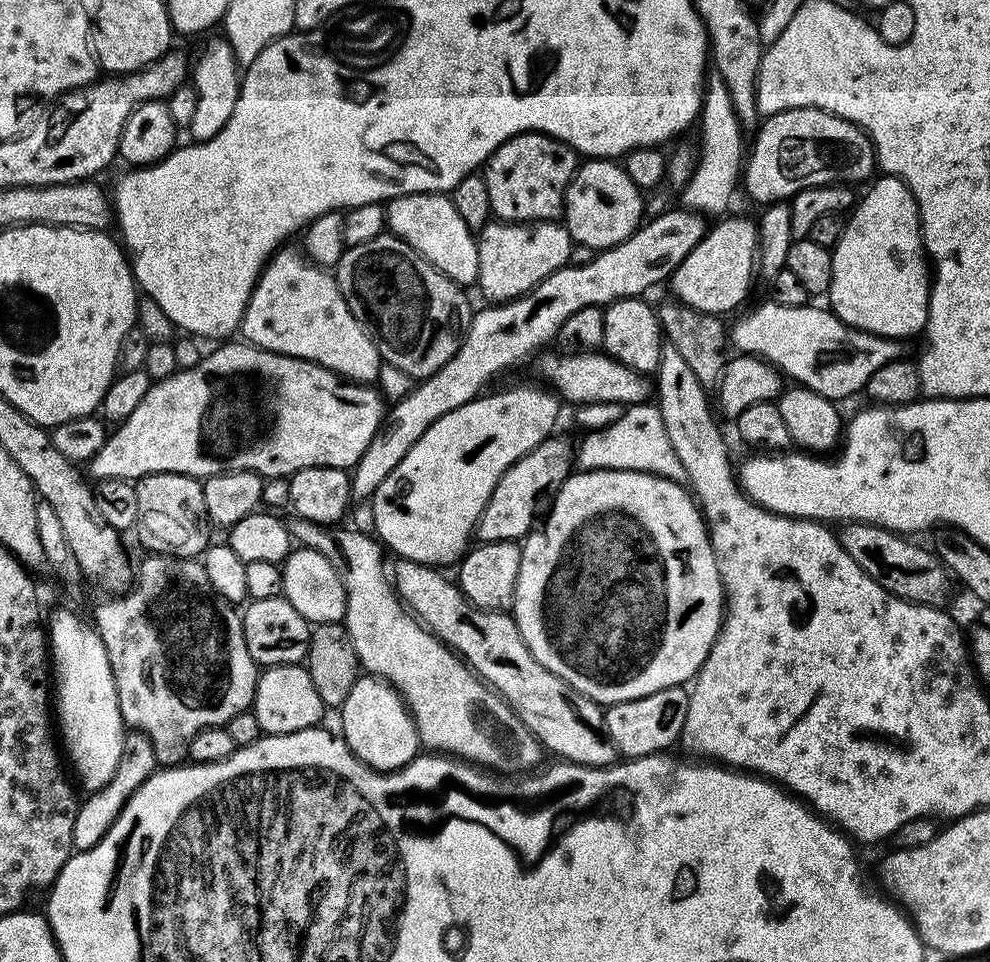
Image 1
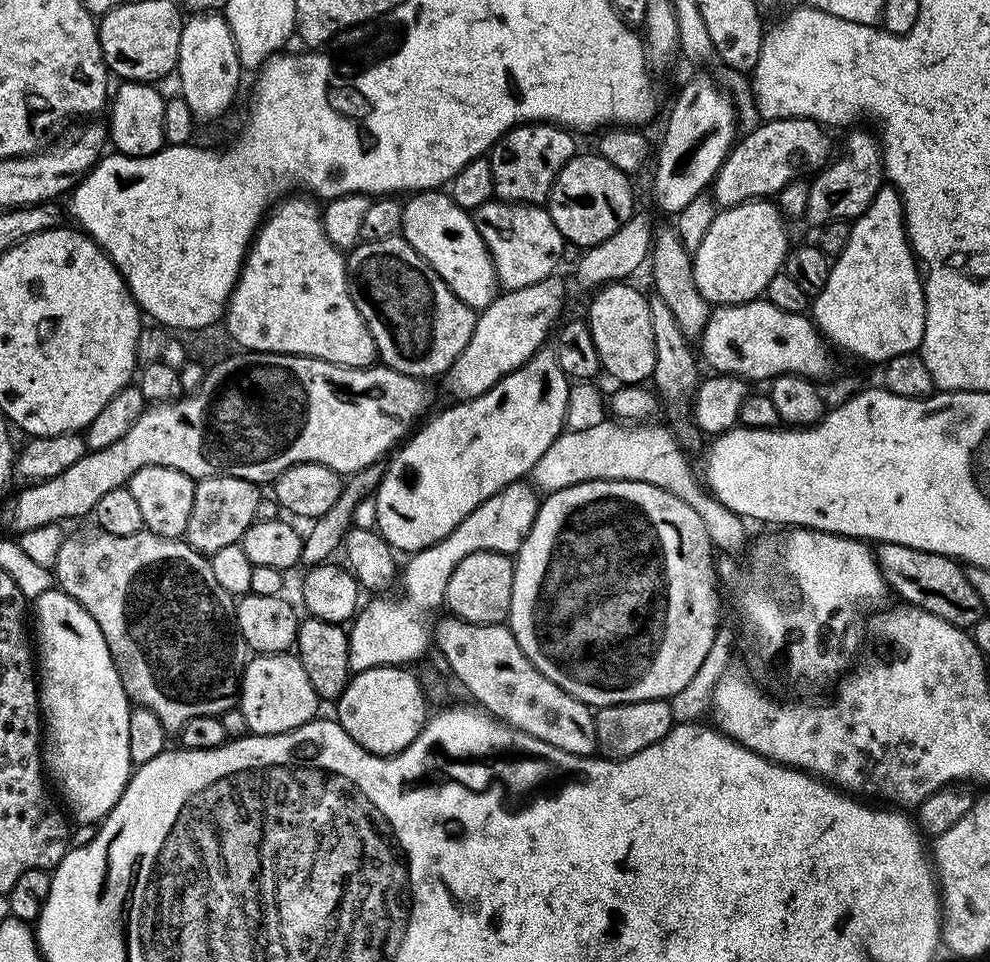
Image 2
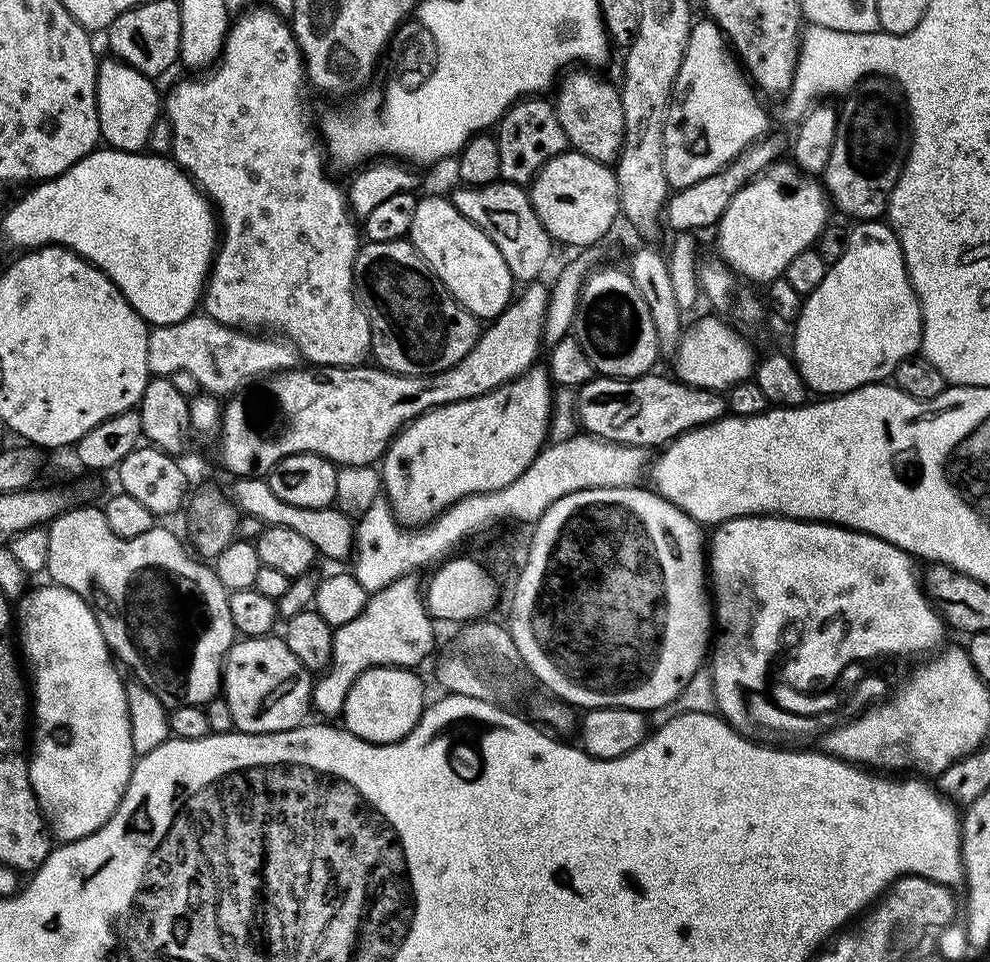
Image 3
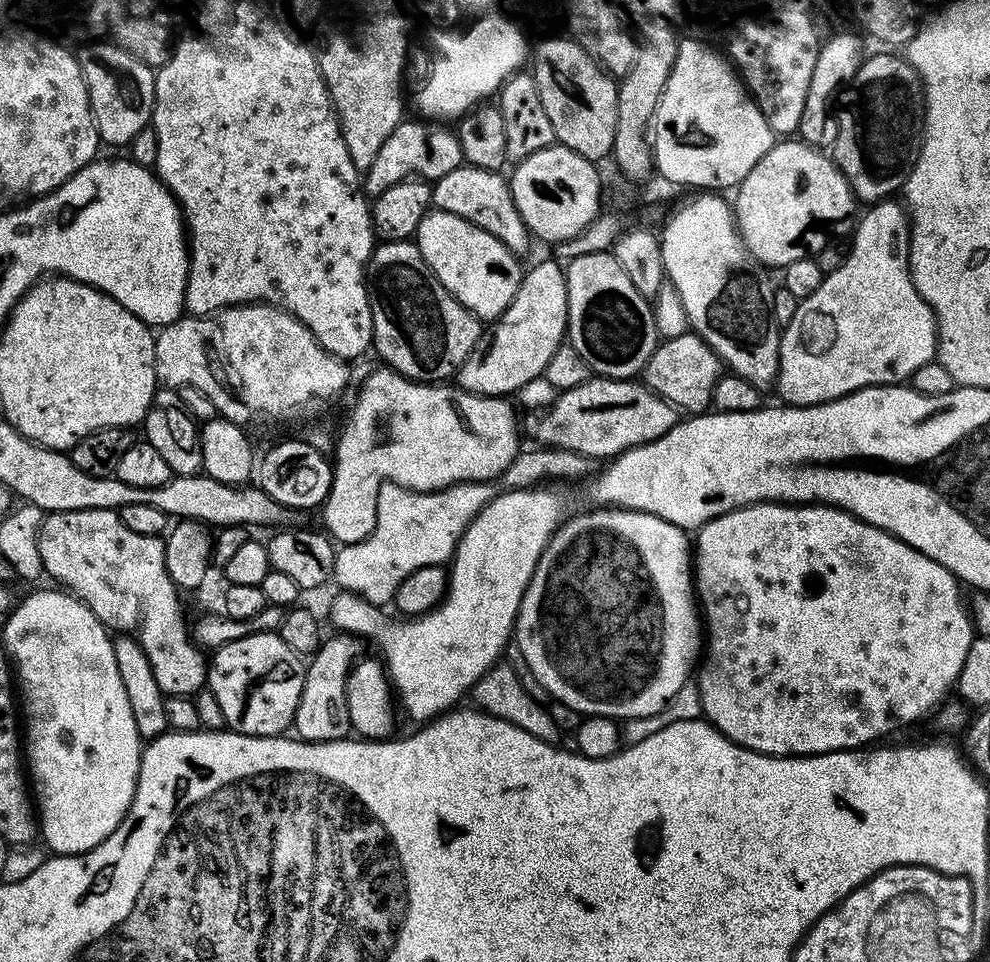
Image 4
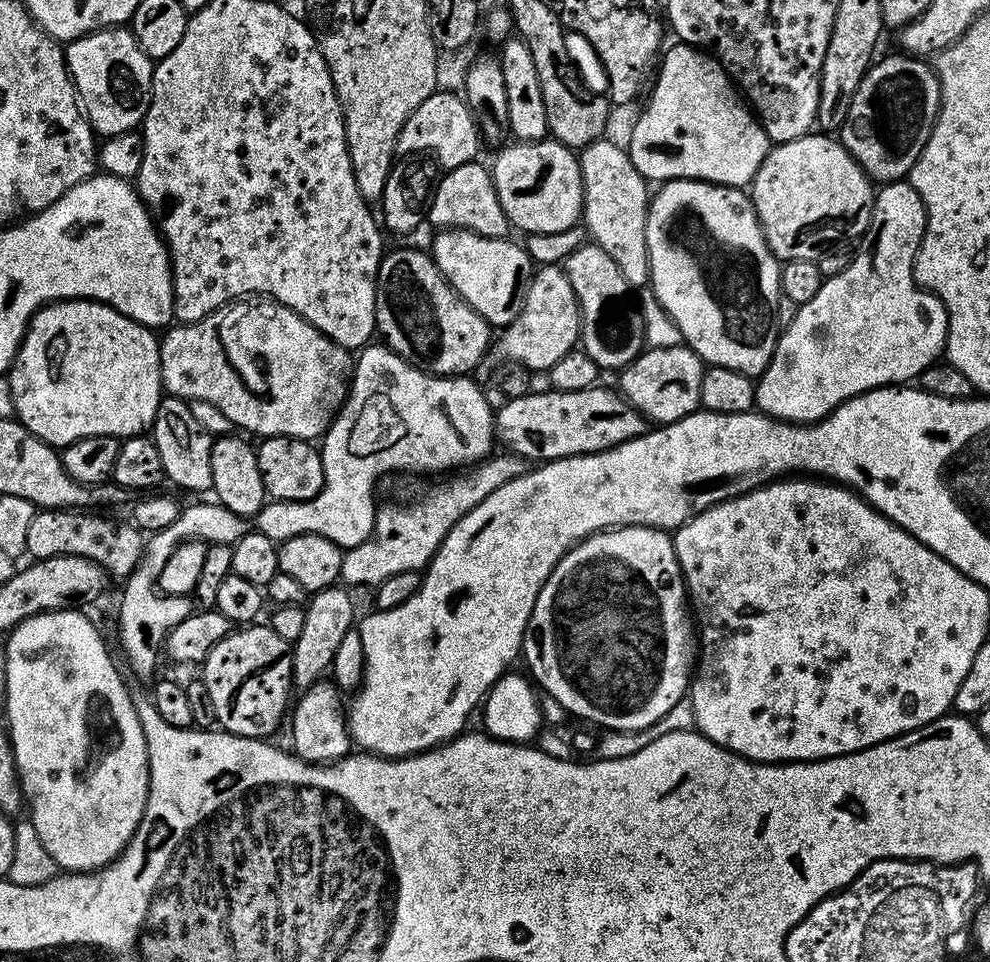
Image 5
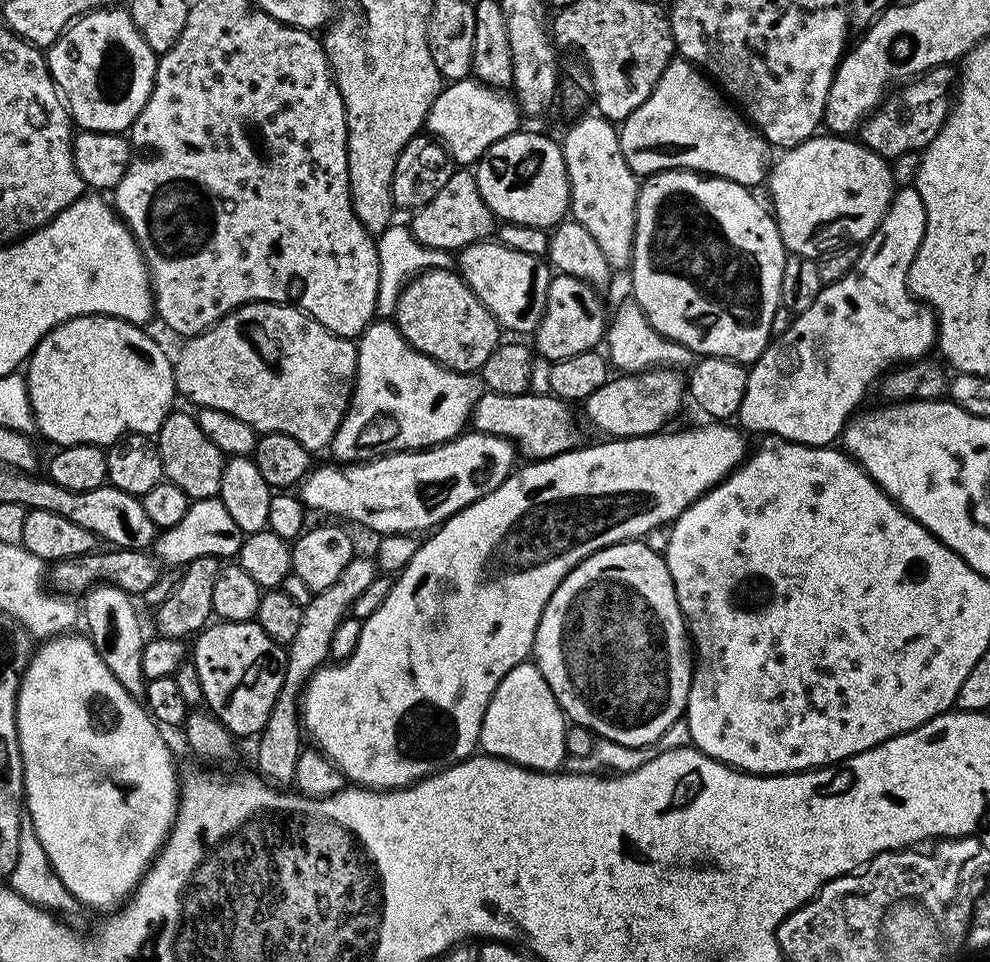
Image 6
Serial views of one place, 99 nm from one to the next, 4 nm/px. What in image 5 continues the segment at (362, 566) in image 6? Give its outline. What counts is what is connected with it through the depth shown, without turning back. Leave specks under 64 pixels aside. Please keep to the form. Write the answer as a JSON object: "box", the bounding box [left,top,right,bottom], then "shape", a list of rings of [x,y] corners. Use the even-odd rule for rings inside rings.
{"box":[291,586,357,689],"shape":[[[344,586],[323,588],[307,601],[304,608],[306,623],[302,625],[302,634],[298,634],[298,638],[291,645],[292,683],[297,689],[309,688],[331,669],[332,659],[334,654],[338,654],[338,645],[342,638],[346,638],[346,634],[353,631],[354,621],[357,619],[356,608],[347,591],[351,592]]]}

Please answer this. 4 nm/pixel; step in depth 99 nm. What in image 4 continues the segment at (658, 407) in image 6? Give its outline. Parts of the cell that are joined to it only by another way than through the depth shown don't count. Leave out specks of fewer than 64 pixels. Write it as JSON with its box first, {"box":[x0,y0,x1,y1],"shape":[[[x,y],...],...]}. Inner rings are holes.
{"box":[642,330,722,414],"shape":[[[689,330],[678,338],[664,338],[657,343],[654,354],[650,354],[646,362],[642,380],[651,392],[657,392],[677,410],[684,411],[685,408],[685,413],[700,414],[711,405],[712,391],[721,375],[722,361],[716,351],[701,336]]]}

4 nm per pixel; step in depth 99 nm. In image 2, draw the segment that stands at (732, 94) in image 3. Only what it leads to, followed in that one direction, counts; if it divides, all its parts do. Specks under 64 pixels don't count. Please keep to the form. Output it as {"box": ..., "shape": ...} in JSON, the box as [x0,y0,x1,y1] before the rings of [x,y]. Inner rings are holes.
{"box":[652,75,738,214],"shape":[[[699,75],[686,81],[684,89],[677,94],[660,140],[660,153],[654,156],[656,177],[652,180],[652,196],[657,206],[669,214],[681,212],[715,181],[716,171],[738,136],[731,96],[719,88],[711,76]]]}

